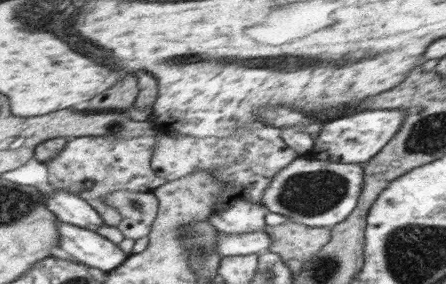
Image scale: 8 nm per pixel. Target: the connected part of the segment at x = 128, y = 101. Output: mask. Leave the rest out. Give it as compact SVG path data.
M126 77L124 81L120 81L118 85L110 89L106 89L106 93L98 95L96 99L90 101L90 105L86 107L88 113L98 113L104 111L127 111L137 100L140 91L136 79L134 77Z

